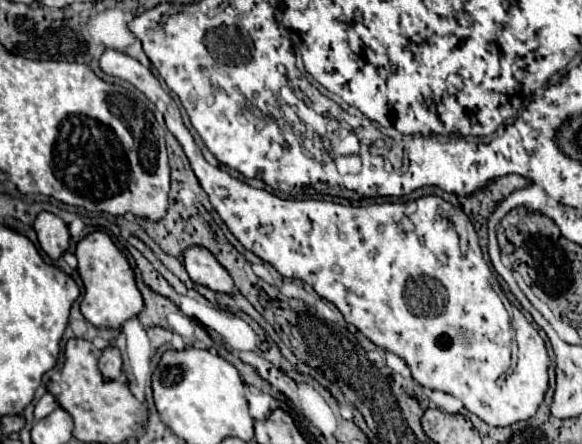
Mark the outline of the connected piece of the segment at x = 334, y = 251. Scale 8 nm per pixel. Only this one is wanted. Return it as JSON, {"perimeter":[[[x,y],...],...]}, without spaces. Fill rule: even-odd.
{"perimeter":[[[106,49],[102,53],[100,69],[106,75],[132,83],[150,101],[154,101],[157,109],[164,111],[166,127],[182,145],[190,167],[200,181],[200,187],[244,249],[270,263],[282,277],[300,279],[312,285],[320,297],[334,303],[344,319],[362,335],[366,335],[376,347],[382,347],[404,359],[412,371],[412,377],[422,387],[454,395],[484,423],[492,427],[508,427],[534,417],[544,393],[548,391],[550,357],[546,345],[538,335],[537,328],[524,319],[521,310],[508,303],[498,279],[482,257],[476,231],[460,207],[454,207],[436,195],[420,197],[410,207],[404,207],[404,203],[372,203],[352,207],[318,199],[280,199],[268,191],[254,189],[238,179],[232,179],[218,167],[208,165],[192,135],[184,127],[178,105],[160,87],[150,69],[116,49]],[[404,213],[414,223],[412,233],[406,233],[398,227]]]}

